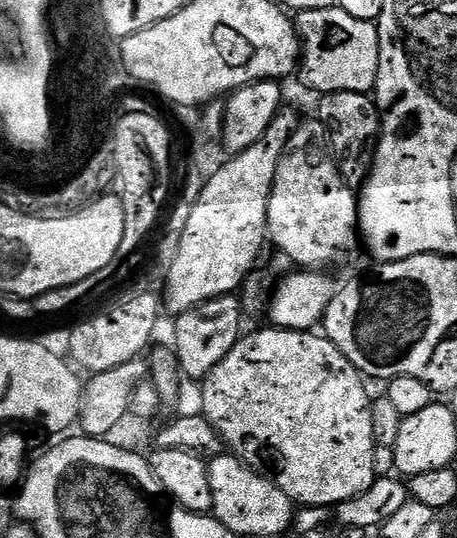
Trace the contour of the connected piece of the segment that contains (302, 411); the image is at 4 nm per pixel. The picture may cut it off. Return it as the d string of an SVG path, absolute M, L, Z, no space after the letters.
M266 327L260 332L251 332L248 336L246 333L235 343L233 350L229 350L229 354L225 354L225 358L221 358L221 362L217 362L217 366L213 366L210 374L202 380L203 393L199 396L200 402L203 403L201 415L215 427L228 453L234 454L242 464L252 468L258 476L266 476L268 480L273 481L296 505L326 508L369 490L369 486L377 479L375 470L377 445L375 435L371 432L369 395L367 396L366 390L363 389L364 377L353 366L353 362L349 362L349 358L345 358L345 354L341 354L341 350L333 346L333 342L327 339L326 335L314 336L316 333L311 330L294 332L291 328Z

